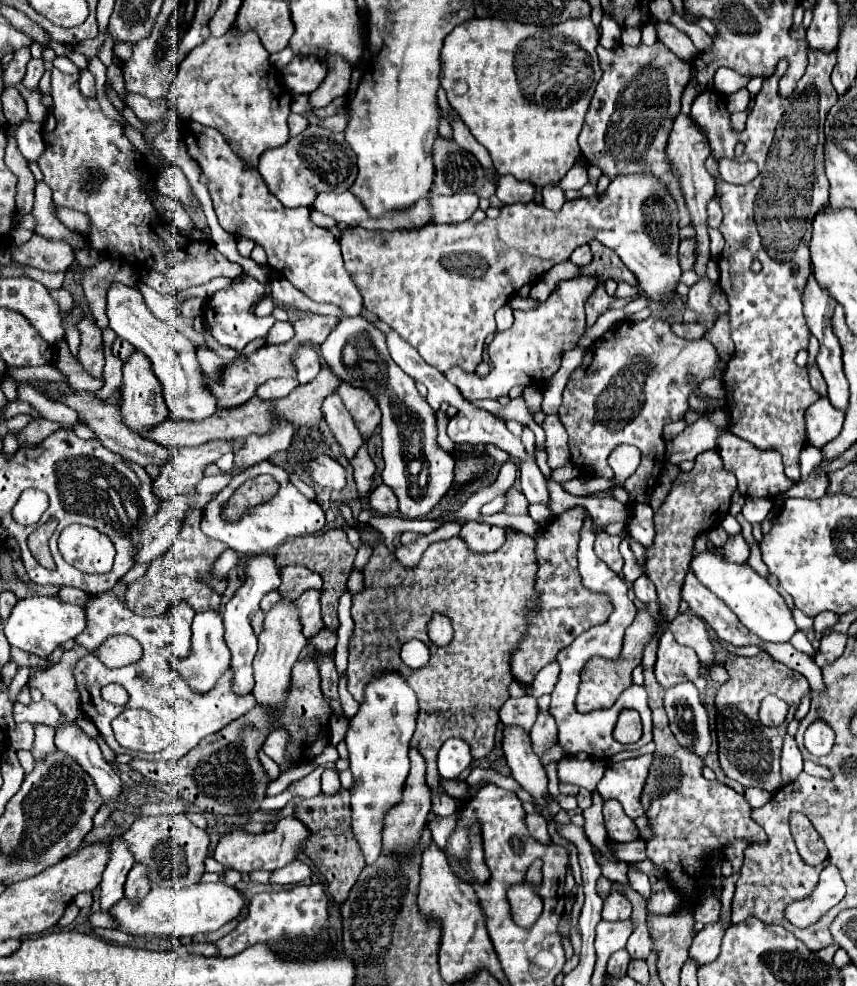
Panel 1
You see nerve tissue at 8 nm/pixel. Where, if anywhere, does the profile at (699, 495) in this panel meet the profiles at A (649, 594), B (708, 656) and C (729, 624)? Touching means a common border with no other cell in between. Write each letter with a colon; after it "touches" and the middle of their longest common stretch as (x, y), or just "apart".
A: touches (653, 584)
B: touches (672, 620)
C: touches (682, 585)

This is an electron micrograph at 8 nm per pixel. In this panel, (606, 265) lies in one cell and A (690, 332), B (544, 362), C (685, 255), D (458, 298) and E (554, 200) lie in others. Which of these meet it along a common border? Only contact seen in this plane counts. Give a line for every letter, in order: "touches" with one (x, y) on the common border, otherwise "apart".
A: apart
B: touches (591, 275)
C: apart
D: touches (618, 257)
E: apart

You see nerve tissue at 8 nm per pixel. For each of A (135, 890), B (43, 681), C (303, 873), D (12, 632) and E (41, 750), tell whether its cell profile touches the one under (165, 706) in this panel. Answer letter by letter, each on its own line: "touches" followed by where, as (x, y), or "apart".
A: apart
B: touches (74, 674)
C: apart
D: touches (85, 624)
E: apart

